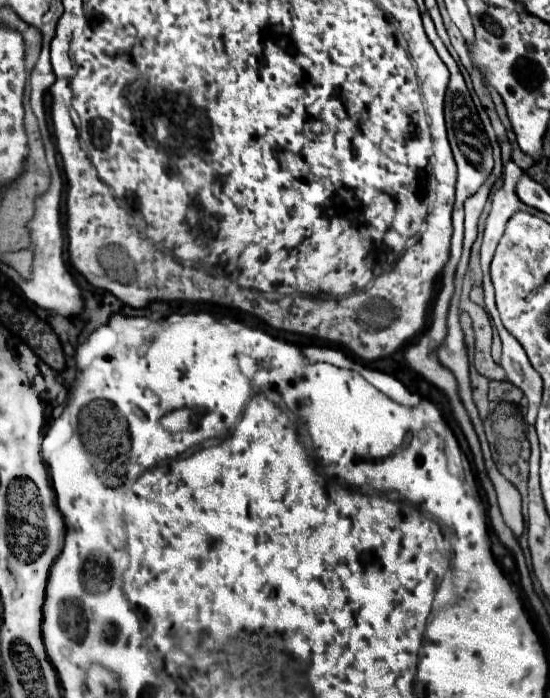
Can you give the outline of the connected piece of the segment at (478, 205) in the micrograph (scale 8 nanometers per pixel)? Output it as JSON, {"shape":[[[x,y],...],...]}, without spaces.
{"shape":[[[491,174],[491,178],[487,178],[487,182],[465,202],[465,236],[463,236],[463,254],[461,254],[465,258],[469,258],[471,246],[477,238],[477,222],[479,222],[479,216],[483,212],[483,206],[487,202],[489,190],[495,180],[497,180],[497,174]]]}

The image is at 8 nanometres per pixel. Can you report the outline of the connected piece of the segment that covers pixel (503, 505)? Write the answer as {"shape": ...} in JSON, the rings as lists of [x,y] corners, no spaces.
{"shape":[[[485,440],[481,442],[481,450],[483,450],[483,460],[485,460],[485,470],[497,492],[497,502],[499,502],[503,520],[509,526],[509,530],[513,532],[513,536],[519,538],[525,528],[523,516],[521,516],[521,498],[519,498],[517,490],[513,490],[513,486],[509,486],[509,482],[505,482],[505,478],[501,478],[501,474],[497,474],[497,466],[493,466],[489,444]]]}

